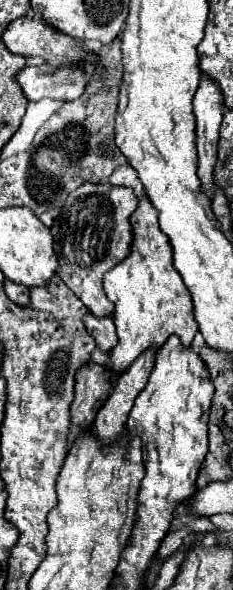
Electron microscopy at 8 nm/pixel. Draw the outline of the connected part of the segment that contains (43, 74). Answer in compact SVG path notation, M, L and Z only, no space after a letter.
M26 65L18 71L18 83L30 101L44 97L70 101L84 93L88 75L84 69L54 69L50 65Z

